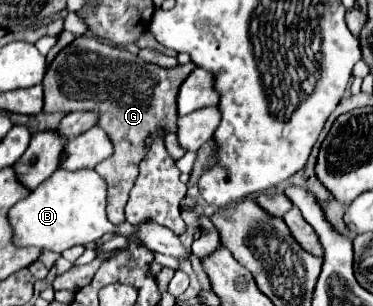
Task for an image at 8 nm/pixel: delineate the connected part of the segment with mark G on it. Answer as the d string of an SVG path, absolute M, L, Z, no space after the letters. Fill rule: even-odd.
M78 36L72 44L68 44L50 64L44 76L44 112L78 112L78 110L94 110L100 114L98 126L104 128L114 144L114 154L100 162L96 166L96 172L106 180L108 184L108 206L106 214L112 224L122 224L124 222L124 200L128 200L128 192L132 190L132 184L136 180L136 168L140 160L144 158L144 152L148 152L148 144L152 144L152 136L156 132L176 132L176 120L178 120L178 110L176 110L176 98L180 84L188 78L188 74L196 68L194 62L188 64L178 64L174 68L160 68L156 64L150 64L146 60L140 60L136 54L112 46L96 36Z

